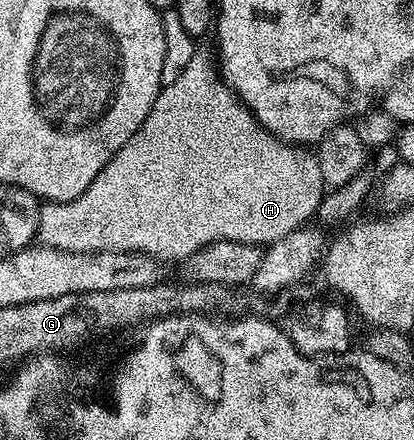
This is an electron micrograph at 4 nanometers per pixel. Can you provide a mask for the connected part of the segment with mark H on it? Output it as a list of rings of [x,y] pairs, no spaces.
[[[199,49],[188,60],[188,68],[176,80],[165,83],[156,100],[152,104],[152,112],[140,124],[140,128],[104,164],[104,168],[88,184],[88,188],[79,198],[71,202],[46,202],[38,211],[38,233],[37,241],[43,246],[50,246],[54,250],[63,250],[64,252],[76,252],[77,254],[99,254],[100,252],[140,252],[153,258],[161,260],[163,263],[177,263],[186,258],[192,252],[204,248],[213,242],[220,240],[232,240],[233,242],[243,242],[253,246],[265,247],[271,242],[279,242],[281,238],[286,238],[294,230],[301,230],[307,225],[309,218],[313,219],[318,212],[318,205],[324,193],[324,183],[320,172],[316,168],[316,158],[313,153],[305,154],[305,149],[299,148],[294,144],[287,144],[281,138],[270,134],[259,124],[256,116],[249,108],[239,102],[234,91],[222,81],[221,77],[215,76],[216,62],[206,50]]]

